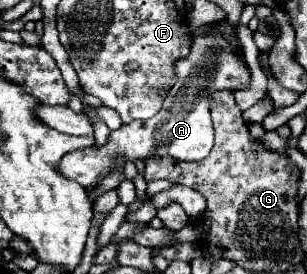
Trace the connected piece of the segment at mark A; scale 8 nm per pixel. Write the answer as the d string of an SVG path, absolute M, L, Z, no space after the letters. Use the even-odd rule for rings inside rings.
M216 22L208 24L208 34L194 36L190 44L190 54L182 60L174 62L176 80L174 86L166 92L162 110L142 122L130 122L120 126L118 130L110 132L106 144L102 146L90 146L80 148L74 152L64 154L64 160L60 164L60 172L68 176L70 180L76 180L84 188L90 188L98 182L100 176L122 170L126 162L138 162L148 160L158 152L158 156L172 156L174 160L186 160L186 162L198 162L206 158L214 144L214 128L210 120L210 102L212 94L216 90L246 90L252 84L252 74L246 64L246 58L236 52L236 48L230 44L230 40L218 30Z

